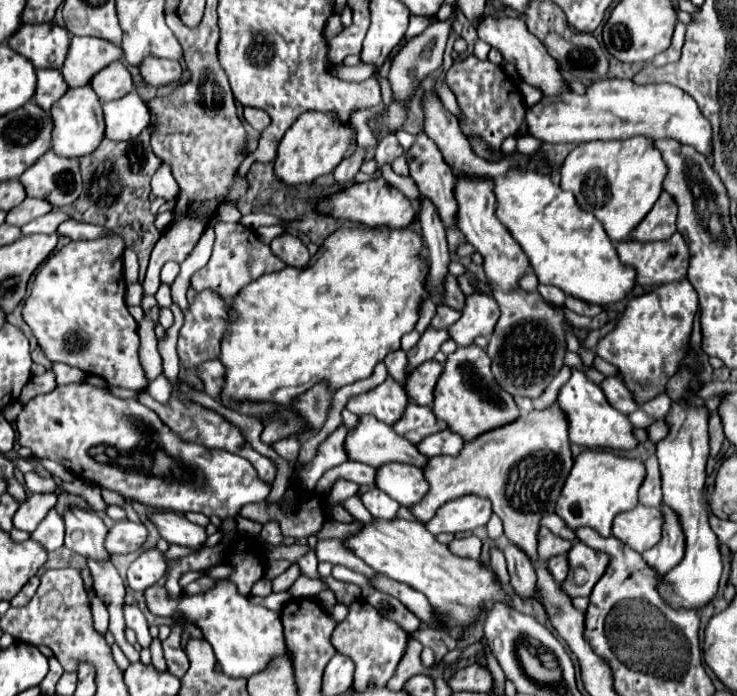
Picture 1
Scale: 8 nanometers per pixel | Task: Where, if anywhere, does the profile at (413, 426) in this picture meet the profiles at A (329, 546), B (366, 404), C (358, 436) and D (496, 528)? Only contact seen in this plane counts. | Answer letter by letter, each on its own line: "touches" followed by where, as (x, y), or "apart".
A: apart
B: touches (402, 416)
C: touches (403, 436)
D: apart

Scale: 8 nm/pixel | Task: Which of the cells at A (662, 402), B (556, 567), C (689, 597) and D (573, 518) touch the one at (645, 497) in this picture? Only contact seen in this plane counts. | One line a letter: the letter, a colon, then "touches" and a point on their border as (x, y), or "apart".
A: apart
B: apart
C: touches (660, 477)
D: touches (642, 482)

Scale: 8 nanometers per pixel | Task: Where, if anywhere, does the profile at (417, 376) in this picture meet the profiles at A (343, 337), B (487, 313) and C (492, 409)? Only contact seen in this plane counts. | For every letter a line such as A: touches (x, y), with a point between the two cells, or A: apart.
A: apart
B: apart
C: touches (435, 385)

